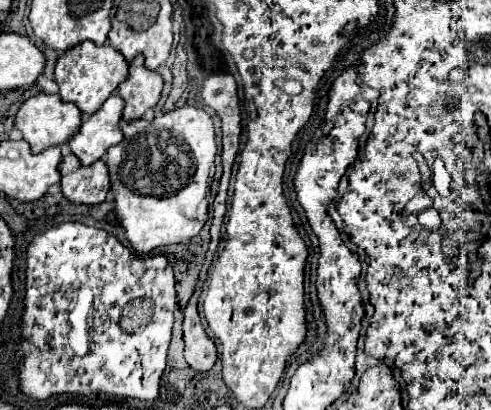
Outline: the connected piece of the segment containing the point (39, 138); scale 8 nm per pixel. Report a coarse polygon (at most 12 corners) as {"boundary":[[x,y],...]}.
{"boundary":[[36,94],[16,112],[32,152],[68,142],[82,114],[58,94]]}

